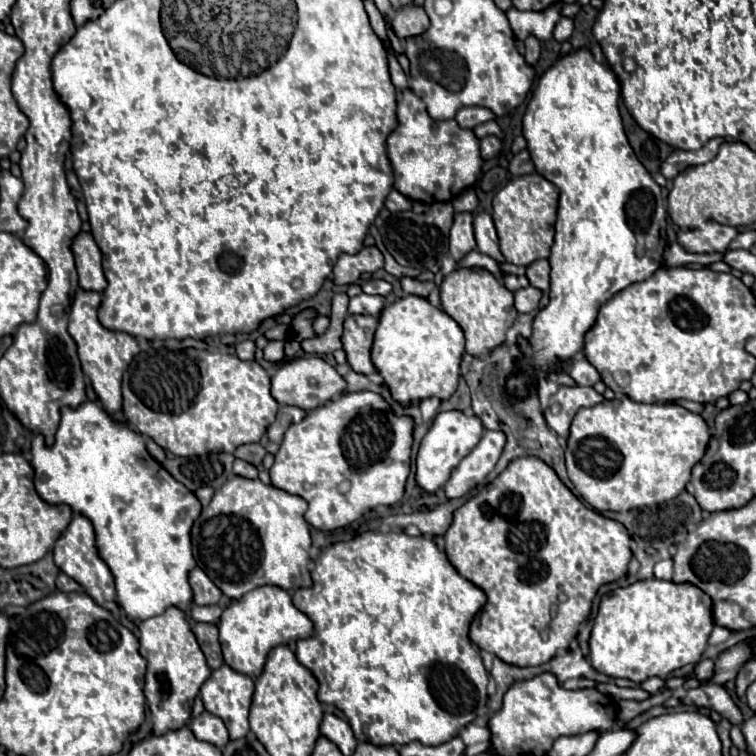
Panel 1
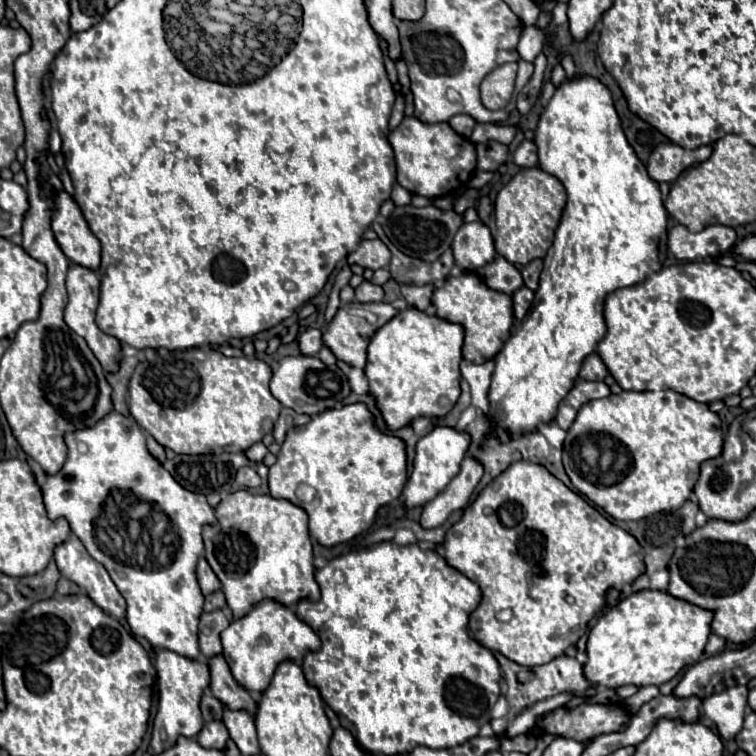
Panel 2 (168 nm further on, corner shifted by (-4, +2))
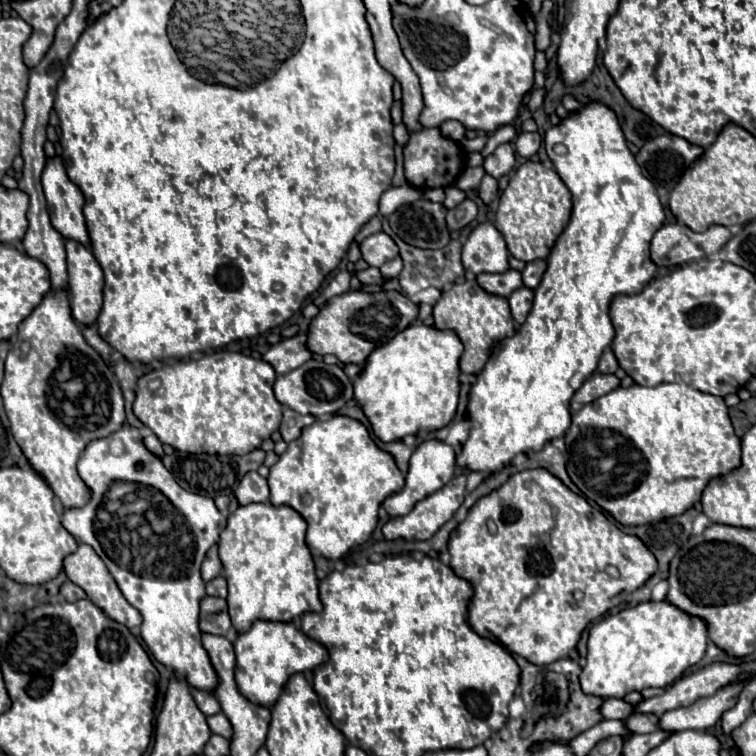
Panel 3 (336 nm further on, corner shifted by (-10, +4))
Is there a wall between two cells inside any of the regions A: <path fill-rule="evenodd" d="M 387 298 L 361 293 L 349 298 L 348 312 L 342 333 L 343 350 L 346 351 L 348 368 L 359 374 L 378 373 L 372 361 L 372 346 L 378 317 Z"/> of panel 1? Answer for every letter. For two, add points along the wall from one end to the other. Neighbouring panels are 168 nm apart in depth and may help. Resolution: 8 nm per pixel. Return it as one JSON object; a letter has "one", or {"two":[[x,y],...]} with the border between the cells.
{"A":{"two":[[349,315],[367,314],[373,315],[377,319]]}}

